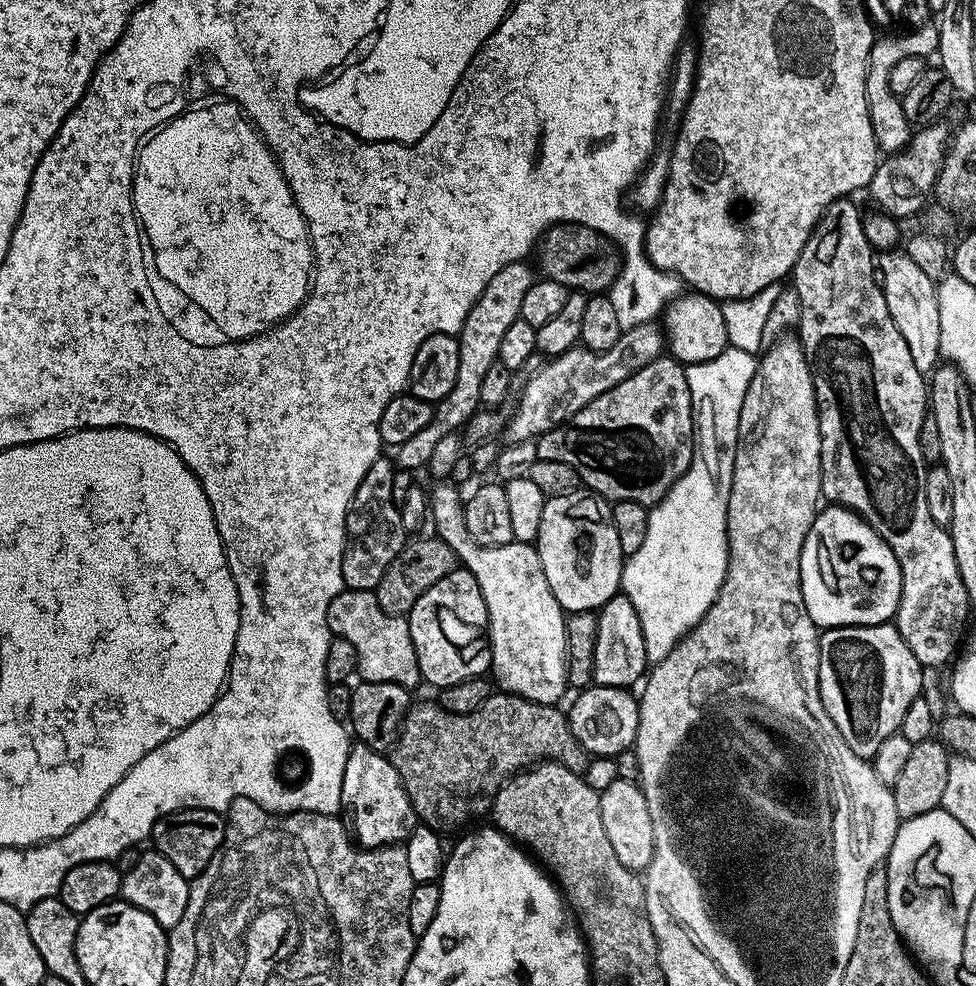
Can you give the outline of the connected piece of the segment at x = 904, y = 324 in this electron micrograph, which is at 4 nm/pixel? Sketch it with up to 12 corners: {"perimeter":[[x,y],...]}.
{"perimeter":[[905,251],[876,258],[914,366],[941,363],[936,284]]}

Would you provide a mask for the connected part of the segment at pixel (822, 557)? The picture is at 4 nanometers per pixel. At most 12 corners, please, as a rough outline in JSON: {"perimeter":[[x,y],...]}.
{"perimeter":[[824,507],[800,559],[820,630],[889,623],[894,550],[855,512]]}

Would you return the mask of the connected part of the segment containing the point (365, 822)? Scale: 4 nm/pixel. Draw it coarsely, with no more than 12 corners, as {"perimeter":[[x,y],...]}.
{"perimeter":[[353,743],[342,819],[361,848],[407,840],[418,817],[391,759]]}

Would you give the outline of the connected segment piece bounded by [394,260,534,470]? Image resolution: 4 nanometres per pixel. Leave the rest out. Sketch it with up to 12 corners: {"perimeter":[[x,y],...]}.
{"perimeter":[[533,265],[502,266],[458,333],[454,390],[430,423],[395,449],[397,469],[423,469],[446,434],[481,405],[483,375],[520,319]]}

